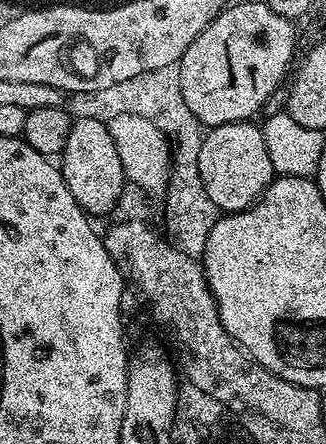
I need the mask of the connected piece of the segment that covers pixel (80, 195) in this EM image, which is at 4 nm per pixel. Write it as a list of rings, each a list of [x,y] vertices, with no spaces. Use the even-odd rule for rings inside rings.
[[[99,119],[74,121],[71,136],[67,136],[67,144],[59,156],[59,169],[67,188],[71,188],[71,196],[75,196],[75,200],[86,214],[112,215],[127,183],[123,164],[119,164],[115,140],[111,140],[111,132],[104,121]]]

